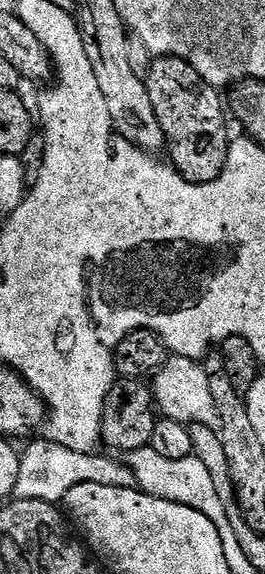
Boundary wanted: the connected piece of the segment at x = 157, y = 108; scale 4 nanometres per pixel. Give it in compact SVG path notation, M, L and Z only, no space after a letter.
M156 57L154 61L147 70L147 78L145 74L145 85L157 124L161 124L166 153L171 153L170 165L189 182L210 182L227 159L229 133L224 99L219 99L216 87L204 86L180 58Z

